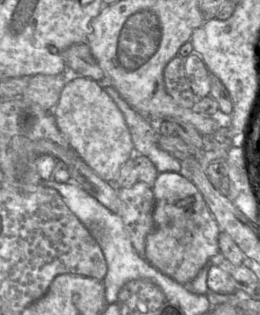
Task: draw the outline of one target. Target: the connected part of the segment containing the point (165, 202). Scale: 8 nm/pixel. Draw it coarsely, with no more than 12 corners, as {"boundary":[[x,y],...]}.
{"boundary":[[177,172],[152,186],[145,259],[181,285],[219,253],[221,229]]}

